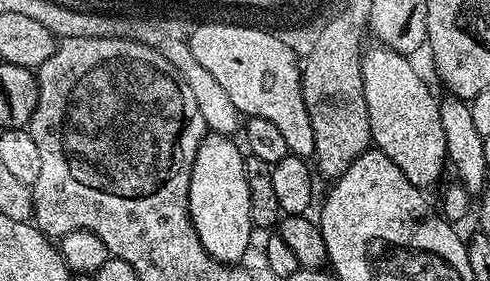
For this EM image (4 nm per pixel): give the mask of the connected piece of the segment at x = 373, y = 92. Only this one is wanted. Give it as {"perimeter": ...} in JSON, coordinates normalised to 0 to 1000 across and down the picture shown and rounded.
{"perimeter":[[[763,157],[739,185],[737,253],[759,512],[800,566],[845,662],[876,673],[912,594],[906,452],[898,381],[869,288],[829,192]]]}

